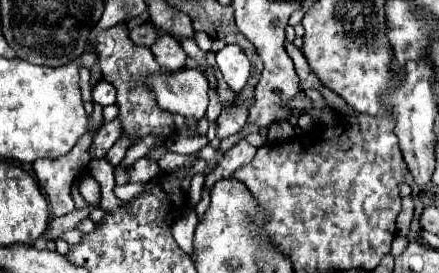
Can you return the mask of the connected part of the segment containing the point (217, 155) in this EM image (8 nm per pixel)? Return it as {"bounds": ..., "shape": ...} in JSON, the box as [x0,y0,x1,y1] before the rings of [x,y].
{"bounds":[197,144,224,165],"shape":[[[208,144],[202,148],[197,155],[200,159],[203,159],[211,165],[214,165],[223,158],[224,153],[218,149],[214,149]]]}

